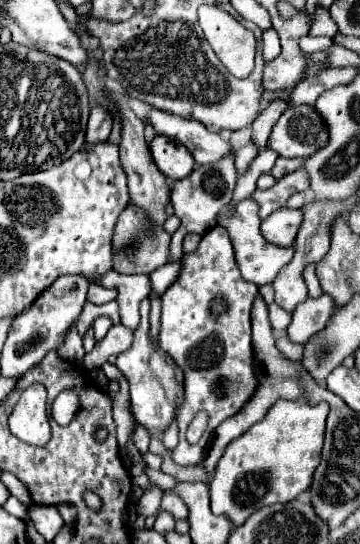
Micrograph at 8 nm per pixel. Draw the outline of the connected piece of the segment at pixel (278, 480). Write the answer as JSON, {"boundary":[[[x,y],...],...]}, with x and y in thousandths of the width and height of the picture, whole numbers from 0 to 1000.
{"boundary":[[[772,733],[739,767],[650,807],[611,840],[583,877],[589,943],[628,943],[644,965],[667,965],[711,936],[756,925],[800,925],[850,903],[889,851],[911,752],[911,741],[856,744],[844,733]]]}

